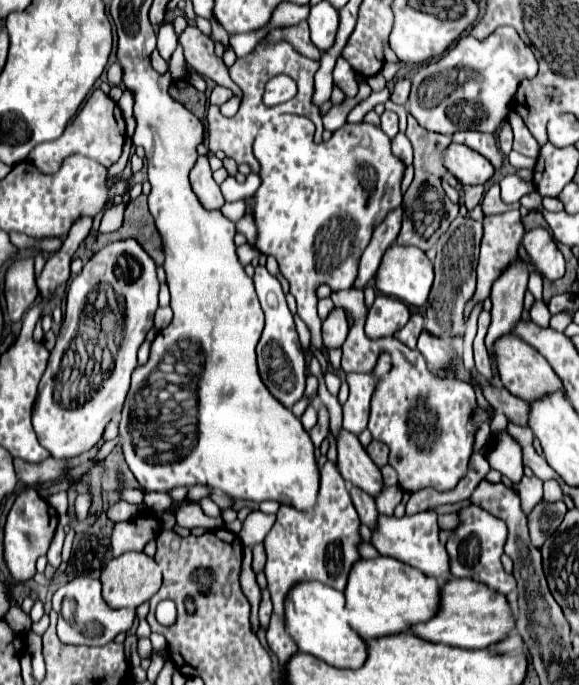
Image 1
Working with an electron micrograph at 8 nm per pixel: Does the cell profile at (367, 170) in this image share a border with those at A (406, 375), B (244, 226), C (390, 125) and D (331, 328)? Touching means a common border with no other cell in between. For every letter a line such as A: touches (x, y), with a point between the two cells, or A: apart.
A: touches (342, 289)
B: touches (257, 229)
C: touches (384, 132)
D: touches (321, 336)

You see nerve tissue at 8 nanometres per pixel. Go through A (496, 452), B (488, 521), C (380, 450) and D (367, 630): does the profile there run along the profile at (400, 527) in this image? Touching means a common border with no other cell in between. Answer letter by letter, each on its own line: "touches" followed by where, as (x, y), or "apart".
A: apart
B: touches (448, 558)
C: apart
D: touches (413, 567)

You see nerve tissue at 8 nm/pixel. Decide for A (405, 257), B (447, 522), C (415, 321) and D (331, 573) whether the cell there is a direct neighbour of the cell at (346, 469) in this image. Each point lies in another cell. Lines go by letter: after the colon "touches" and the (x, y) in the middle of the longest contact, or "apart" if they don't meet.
A: apart
B: apart
C: apart
D: touches (341, 475)

